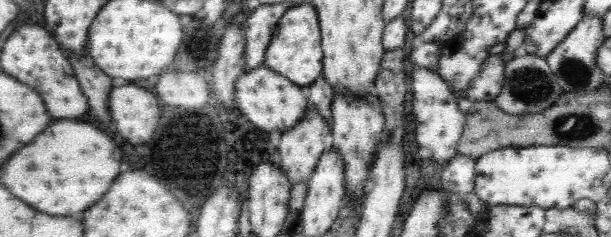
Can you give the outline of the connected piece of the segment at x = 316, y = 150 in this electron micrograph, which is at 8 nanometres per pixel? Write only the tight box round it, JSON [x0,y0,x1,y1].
[279,106,330,186]

